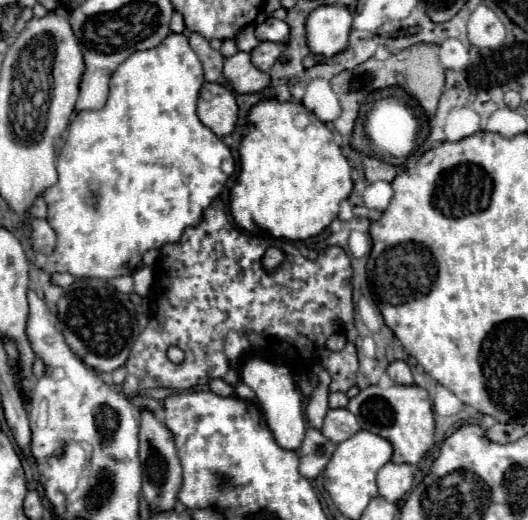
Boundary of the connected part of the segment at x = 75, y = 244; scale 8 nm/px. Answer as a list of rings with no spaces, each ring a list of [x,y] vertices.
[[[170,34],[168,38],[164,38],[164,44],[144,50],[144,52],[136,52],[136,56],[130,56],[128,60],[124,60],[124,64],[120,64],[120,68],[112,74],[110,96],[108,96],[108,102],[102,110],[82,110],[82,112],[74,114],[70,128],[68,128],[68,138],[60,150],[60,156],[58,156],[58,166],[56,166],[58,182],[42,194],[42,198],[48,204],[48,218],[46,220],[52,224],[52,228],[58,234],[58,244],[56,244],[54,252],[48,256],[46,266],[44,266],[46,272],[50,272],[50,274],[68,272],[68,274],[74,274],[76,278],[112,280],[112,278],[124,276],[122,268],[126,268],[126,272],[132,272],[140,264],[142,254],[146,254],[148,250],[152,250],[152,248],[160,250],[164,244],[174,244],[180,240],[184,228],[200,224],[204,210],[224,190],[226,180],[234,174],[234,168],[236,168],[230,148],[210,128],[206,128],[196,116],[196,102],[198,102],[202,84],[204,84],[202,64],[198,60],[198,56],[192,52],[188,38],[184,34]]]

